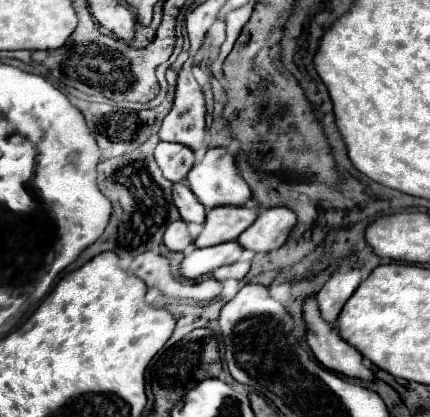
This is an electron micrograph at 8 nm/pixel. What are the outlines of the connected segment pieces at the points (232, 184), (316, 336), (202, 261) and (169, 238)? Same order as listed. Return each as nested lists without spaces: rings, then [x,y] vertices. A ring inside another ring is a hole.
[[[225,147],[207,149],[205,157],[193,165],[185,183],[189,183],[189,189],[197,195],[197,199],[201,199],[201,203],[205,203],[207,209],[221,207],[225,203],[245,203],[245,205],[251,203],[251,189],[239,173],[235,155],[231,151],[227,151]]]
[[[315,295],[305,299],[303,319],[307,327],[307,333],[305,333],[307,345],[311,347],[313,355],[323,367],[335,373],[343,373],[347,377],[373,379],[373,371],[361,363],[363,357],[359,355],[359,351],[355,351],[347,341],[339,337],[337,327],[321,319]]]
[[[227,241],[203,249],[191,249],[181,263],[181,275],[185,279],[197,279],[213,273],[217,267],[235,263],[241,255],[243,255],[243,247],[235,241]]]
[[[173,221],[165,235],[163,235],[163,243],[171,249],[171,251],[185,251],[191,245],[191,235],[187,231],[187,223],[185,221]]]

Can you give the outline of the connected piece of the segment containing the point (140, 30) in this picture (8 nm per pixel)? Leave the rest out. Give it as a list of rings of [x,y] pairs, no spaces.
[[[163,1],[155,5],[155,15],[153,15],[151,25],[147,25],[147,27],[135,25],[135,37],[129,41],[131,47],[137,47],[137,49],[139,49],[139,47],[147,47],[147,45],[153,41],[155,31],[157,31],[157,27],[159,27],[159,23],[161,23],[161,7],[163,7]]]

